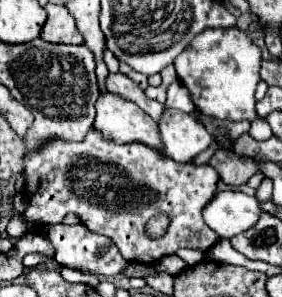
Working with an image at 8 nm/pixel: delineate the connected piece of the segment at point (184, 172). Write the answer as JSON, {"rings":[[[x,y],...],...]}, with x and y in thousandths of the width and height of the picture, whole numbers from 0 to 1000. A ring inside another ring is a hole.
{"rings":[[[319,431],[305,471],[248,478],[177,465],[135,505],[113,505],[85,525],[85,545],[156,545],[156,552],[85,552],[85,640],[92,640],[92,741],[138,754],[216,751],[234,721],[270,721],[284,747],[340,781],[390,795],[426,855],[454,882],[511,882],[539,889],[574,862],[617,855],[631,835],[709,835],[738,842],[773,788],[752,781],[716,741],[716,700],[745,680],[766,646],[773,579],[745,566],[745,552],[631,552],[596,525],[539,505],[518,485],[404,485],[404,471],[362,471],[340,431]],[[589,721],[603,734],[596,781],[567,801],[532,801],[518,788],[518,754],[532,734]]]}

